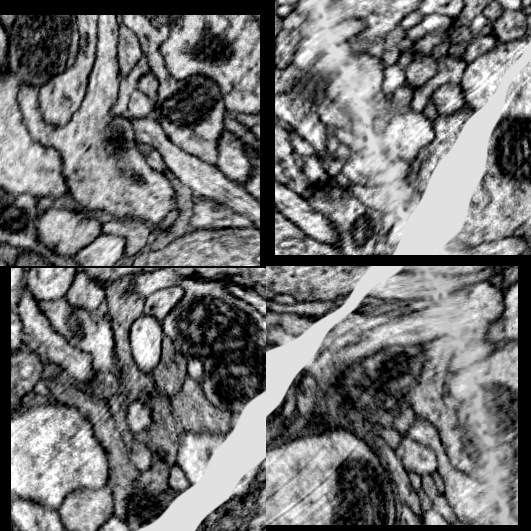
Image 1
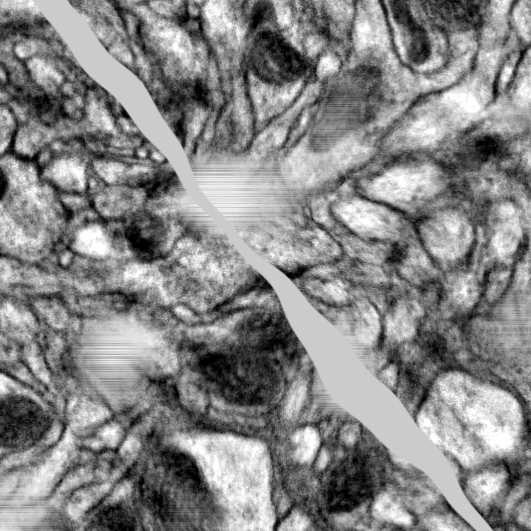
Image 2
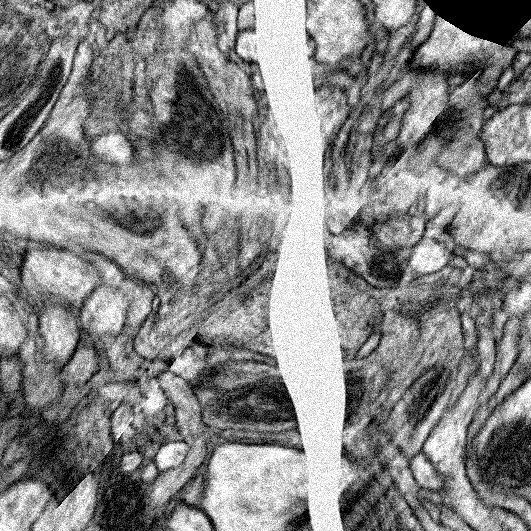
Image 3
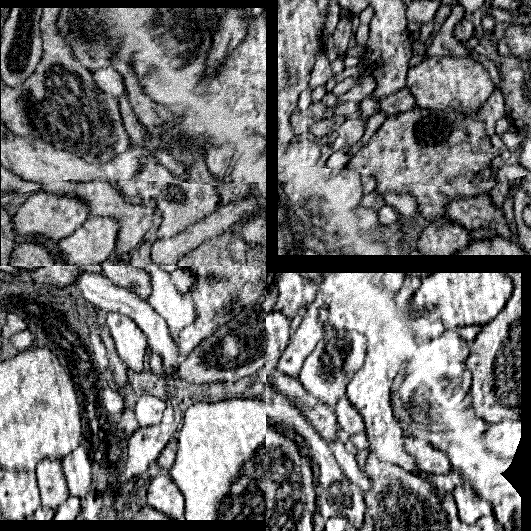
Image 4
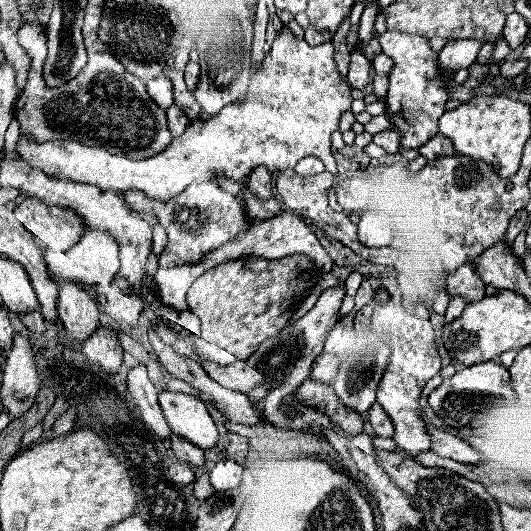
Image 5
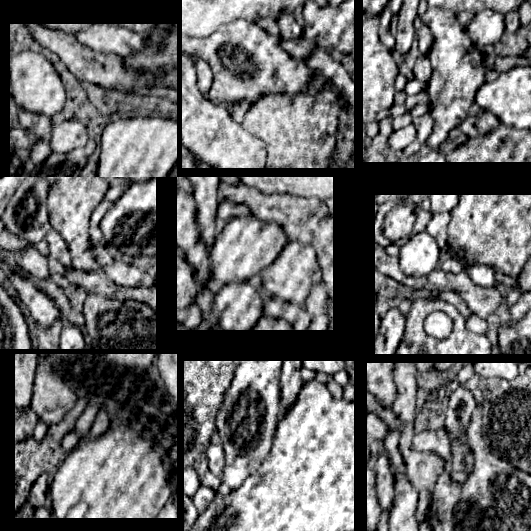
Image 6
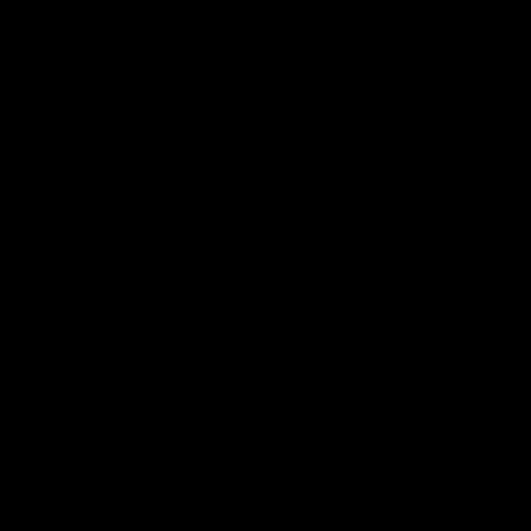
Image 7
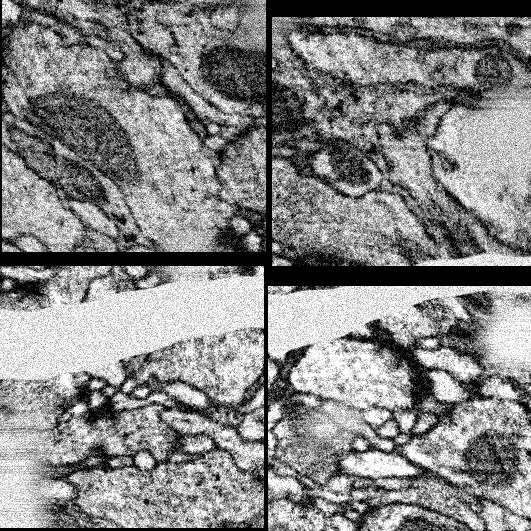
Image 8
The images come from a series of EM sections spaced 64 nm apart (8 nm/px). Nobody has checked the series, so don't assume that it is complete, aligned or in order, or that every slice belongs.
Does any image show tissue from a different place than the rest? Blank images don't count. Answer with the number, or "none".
8

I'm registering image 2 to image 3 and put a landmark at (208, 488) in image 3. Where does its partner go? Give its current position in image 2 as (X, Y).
(273, 497)

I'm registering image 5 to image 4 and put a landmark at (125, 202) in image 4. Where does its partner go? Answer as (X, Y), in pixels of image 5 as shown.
(128, 213)

